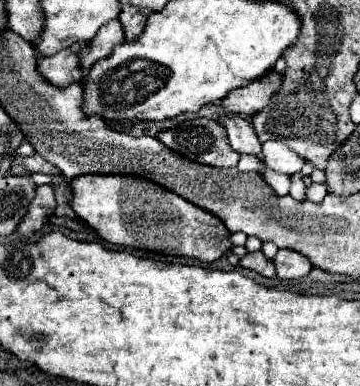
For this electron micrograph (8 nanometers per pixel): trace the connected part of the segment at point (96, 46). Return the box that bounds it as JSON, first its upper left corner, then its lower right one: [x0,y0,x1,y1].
[79,19,125,65]

